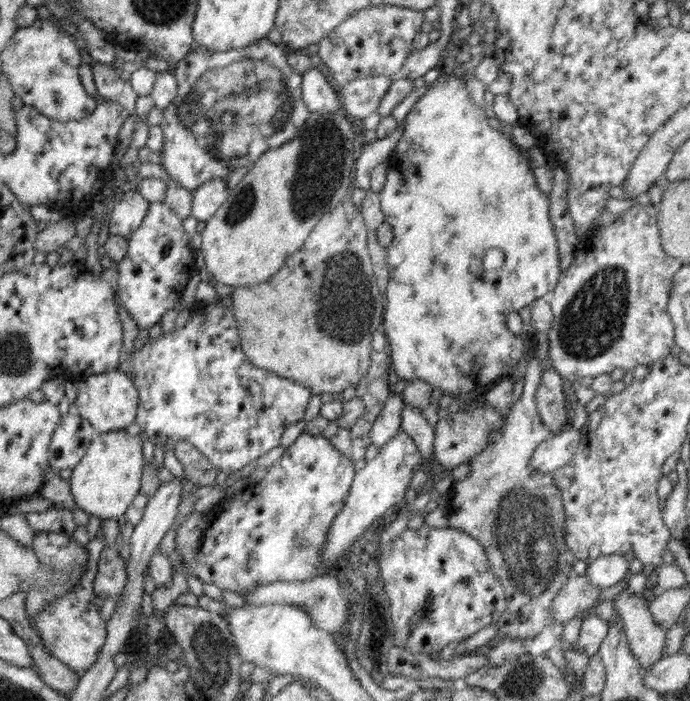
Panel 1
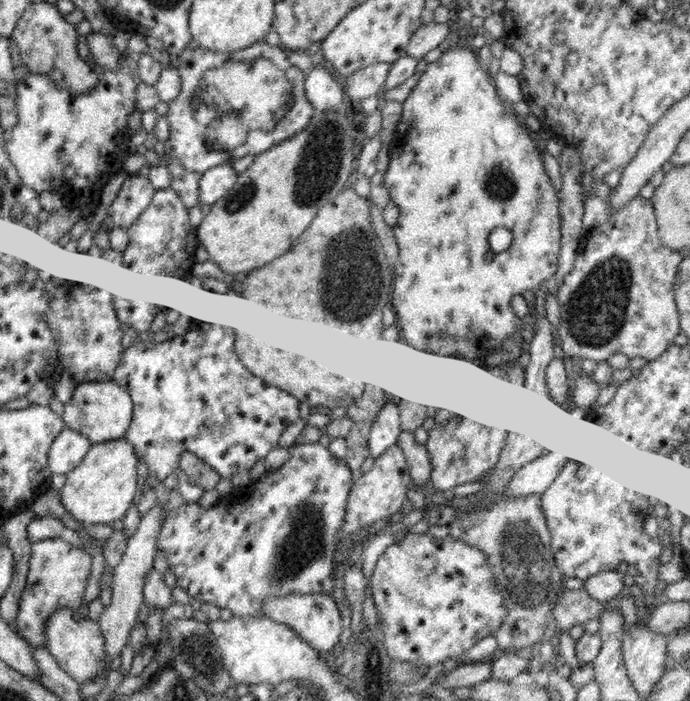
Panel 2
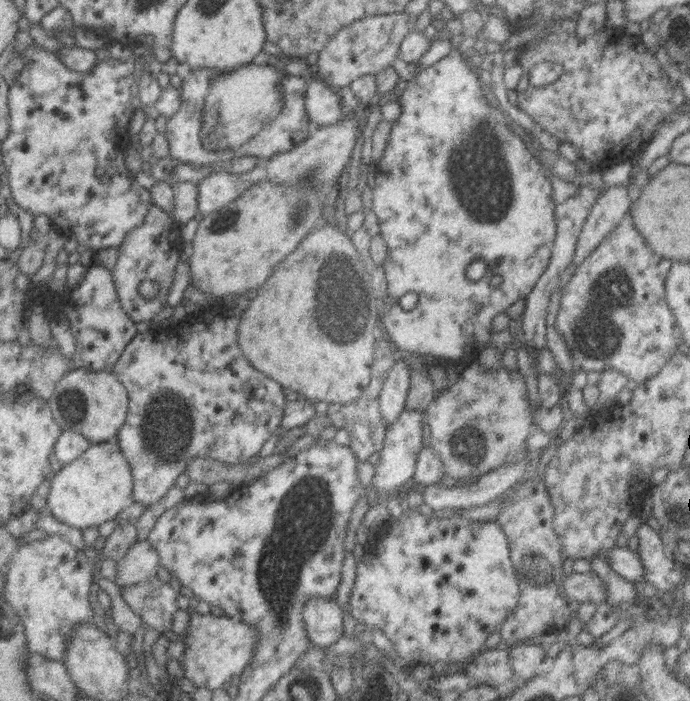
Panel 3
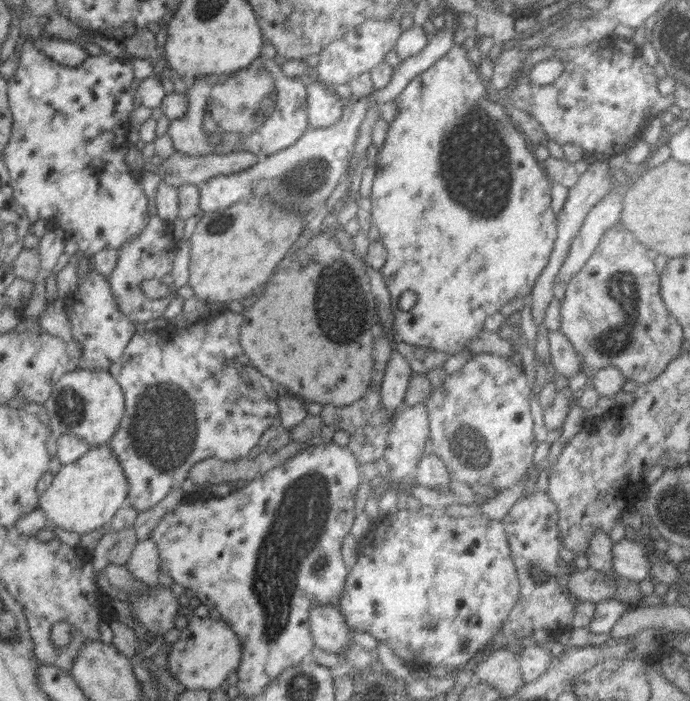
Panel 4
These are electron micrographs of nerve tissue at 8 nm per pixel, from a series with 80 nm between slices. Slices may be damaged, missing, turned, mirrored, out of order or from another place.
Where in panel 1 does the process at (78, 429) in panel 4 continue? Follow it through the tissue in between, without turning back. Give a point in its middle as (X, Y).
(109, 402)

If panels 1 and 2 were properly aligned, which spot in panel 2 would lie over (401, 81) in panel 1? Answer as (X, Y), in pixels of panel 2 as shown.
(408, 63)

